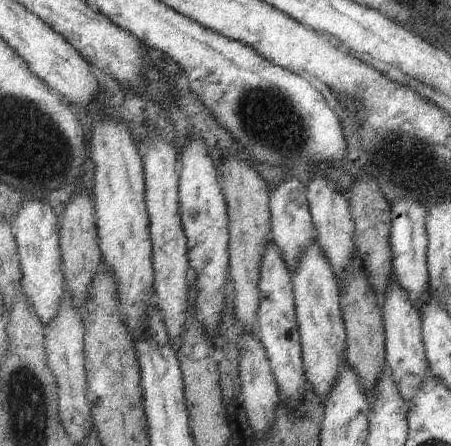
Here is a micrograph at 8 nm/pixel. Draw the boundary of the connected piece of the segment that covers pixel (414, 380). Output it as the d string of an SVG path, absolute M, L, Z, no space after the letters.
M393 275L388 291L382 298L384 322L386 329L387 367L399 386L400 394L407 400L413 400L420 390L426 375L430 371L428 354L424 342L422 313L408 296L408 291L396 281Z

